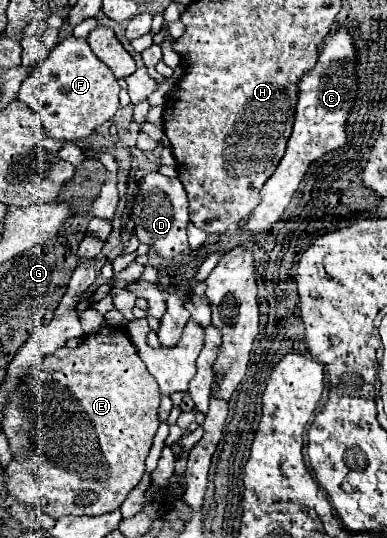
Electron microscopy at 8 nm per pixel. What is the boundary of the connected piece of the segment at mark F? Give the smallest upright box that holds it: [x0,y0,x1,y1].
[18,36,118,142]

